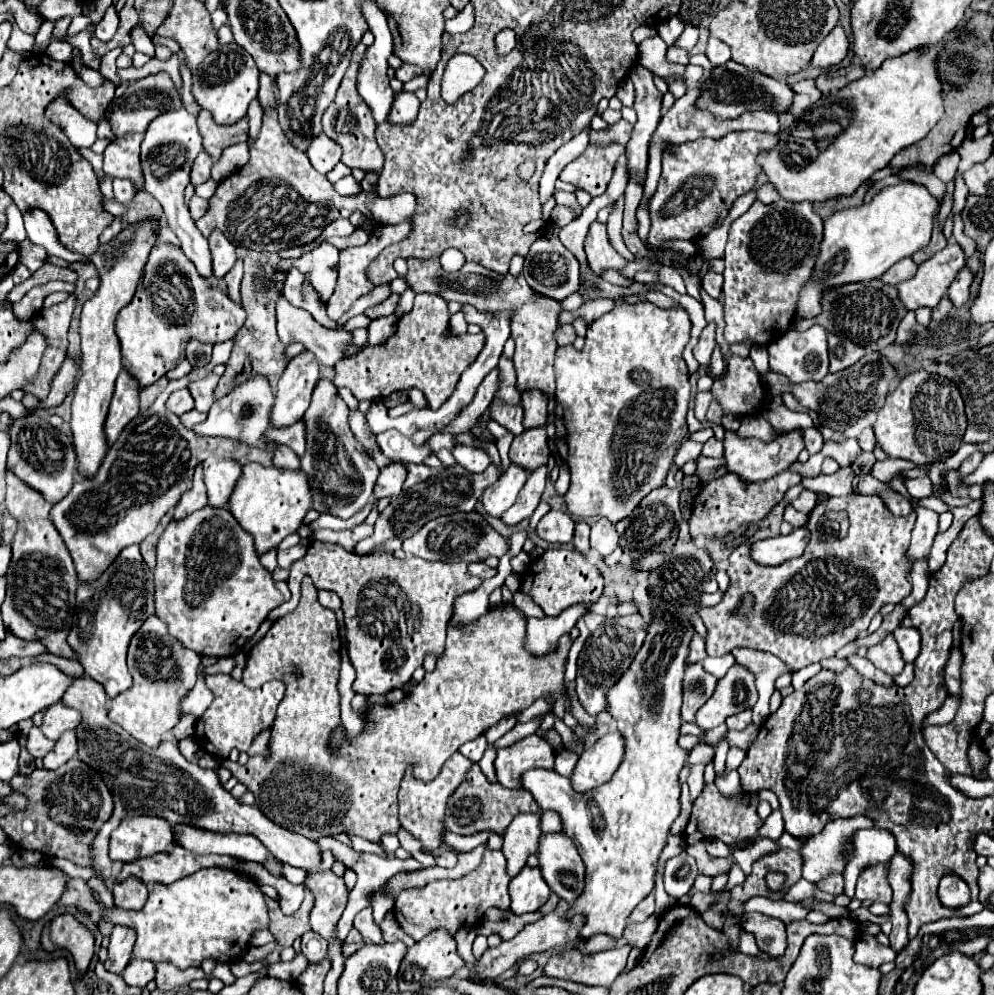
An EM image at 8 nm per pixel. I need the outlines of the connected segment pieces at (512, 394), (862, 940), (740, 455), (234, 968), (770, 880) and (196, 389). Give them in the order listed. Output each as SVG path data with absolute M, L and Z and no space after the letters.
M501 355L497 367L501 369L501 387L497 391L497 397L501 397L505 403L519 405L521 403L521 393L515 389L515 367L513 367L513 361L509 357Z
M861 933L861 937L857 937L855 943L855 961L869 965L869 967L879 967L881 963L887 961L895 961L895 955L891 947L881 945L875 937Z
M795 429L787 435L773 437L771 443L763 443L757 439L741 439L733 431L727 431L725 435L725 459L727 459L727 471L737 473L741 481L765 481L775 477L777 473L789 469L797 461L797 455L803 451L803 437L801 431Z
M238 959L230 964L230 969L236 978L244 977L262 968L268 968L268 965L261 965L261 962L247 963L243 959Z
M770 871L766 875L765 880L771 891L780 891L785 882L785 876L782 873Z
M207 375L203 379L197 379L197 381L191 381L187 387L191 391L191 397L195 399L195 409L197 411L209 411L211 403L213 403L213 389L217 385L219 377L217 375Z

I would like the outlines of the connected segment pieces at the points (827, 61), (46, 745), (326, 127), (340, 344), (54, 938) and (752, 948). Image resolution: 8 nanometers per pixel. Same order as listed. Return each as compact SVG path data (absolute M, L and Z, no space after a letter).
M835 27L815 49L811 65L819 67L819 69L827 69L827 67L835 67L839 65L845 55L847 55L849 43L847 43L847 35L843 31L843 27Z
M31 727L31 731L27 733L27 745L25 747L27 747L29 755L33 755L37 759L37 757L45 757L55 747L55 741L49 741L47 737L43 737L39 727Z
M359 43L357 49L353 49L353 57L351 57L351 65L349 69L345 71L345 77L337 89L337 97L333 101L333 105L329 105L329 109L325 111L323 115L323 133L327 137L331 137L335 143L341 145L343 149L343 163L351 169L359 167L363 171L373 171L373 169L381 169L383 167L383 153L375 141L375 121L373 121L373 115L369 113L369 107L365 105L363 97L357 93L357 87L355 87L355 81L357 81L357 67L359 67L359 61L363 59L365 55L365 45Z
M285 297L277 299L277 333L281 343L291 345L293 341L303 343L319 359L321 367L333 369L343 359L343 351L351 345L349 331L333 331L317 323L307 311L293 307Z
M59 915L49 923L49 933L43 933L41 947L51 953L55 949L67 949L73 955L77 973L83 975L93 957L93 933L71 915Z
M741 931L739 951L745 953L745 955L757 955L757 953L759 953L759 947L757 947L757 943L755 943L755 937L749 935L747 931Z

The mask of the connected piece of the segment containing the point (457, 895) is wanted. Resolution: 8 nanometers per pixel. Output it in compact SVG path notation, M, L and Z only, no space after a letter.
M485 850L483 862L479 868L457 881L431 881L425 887L409 889L397 897L395 917L401 929L413 937L415 941L423 939L435 929L447 929L449 933L457 933L459 927L477 927L479 919L489 907L507 909L511 899L507 893L511 877L507 875L507 863L501 850Z

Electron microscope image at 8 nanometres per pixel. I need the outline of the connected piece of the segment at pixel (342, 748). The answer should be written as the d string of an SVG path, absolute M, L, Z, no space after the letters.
M303 577L303 583L301 583L301 599L299 599L299 605L295 607L295 611L291 611L289 615L277 619L273 623L273 627L267 631L267 635L251 649L251 655L247 659L247 665L245 665L245 671L243 671L243 683L247 687L255 687L255 685L263 685L265 681L271 681L271 679L279 679L285 683L287 691L285 691L285 697L283 701L279 703L277 707L277 717L271 725L271 737L269 737L269 753L267 755L253 755L249 757L247 765L237 765L237 763L227 763L227 769L233 773L233 777L237 777L239 783L247 785L247 791L251 791L255 795L255 805L277 825L281 827L287 827L289 831L293 833L301 833L303 837L309 837L313 841L319 841L319 837L323 835L337 835L337 833L351 833L351 835L359 835L367 841L373 841L373 843L379 843L381 835L383 833L397 833L399 829L399 819L397 819L397 791L399 791L399 783L407 771L407 767L411 765L413 767L413 775L417 779L433 779L437 777L437 773L441 771L443 763L467 741L483 735L491 725L499 723L505 715L513 715L513 713L519 713L523 709L527 709L535 699L539 699L541 695L547 695L549 691L553 691L555 695L561 693L563 689L563 673L565 673L565 659L567 659L567 653L569 653L569 647L571 647L571 641L569 641L569 635L561 637L559 641L559 647L557 647L557 653L551 653L551 655L545 655L545 657L531 657L525 649L523 649L523 639L525 639L525 615L515 607L515 605L509 605L509 603L501 603L497 607L489 607L489 611L467 623L467 625L459 625L455 621L449 621L446 629L446 643L443 657L439 659L435 671L431 673L425 673L425 677L419 681L417 687L413 687L405 697L403 701L399 701L397 705L387 705L387 707L377 707L377 711L373 709L365 709L363 711L363 717L365 717L365 725L361 729L359 735L351 737L347 735L343 739L343 743L339 745L337 753L331 753L331 735L333 731L339 727L341 722L340 718L340 694L337 690L337 682L339 680L339 665L341 665L340 650L342 647L342 640L339 636L339 627L337 627L337 621L335 621L335 613L321 607L321 603L317 601L317 589L315 585L311 583L311 577Z

